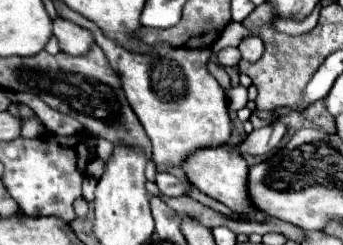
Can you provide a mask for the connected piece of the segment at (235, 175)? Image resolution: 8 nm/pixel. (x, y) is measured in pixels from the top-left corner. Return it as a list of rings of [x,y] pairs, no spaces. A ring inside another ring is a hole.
[[[226,146],[200,148],[200,150],[194,150],[186,158],[184,170],[186,170],[186,176],[190,178],[190,182],[198,190],[208,194],[210,198],[216,198],[224,206],[230,206],[230,210],[246,210],[246,214],[254,214],[254,220],[258,220],[258,222],[266,220],[264,214],[258,214],[256,210],[252,210],[252,206],[246,198],[246,170],[248,170],[248,164],[240,154],[228,150]]]

